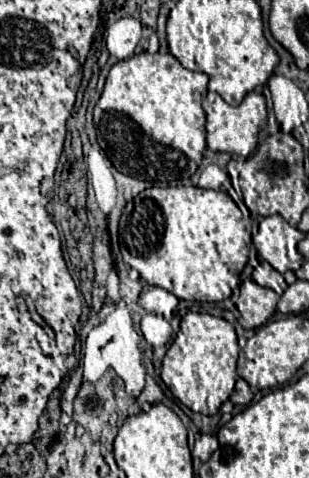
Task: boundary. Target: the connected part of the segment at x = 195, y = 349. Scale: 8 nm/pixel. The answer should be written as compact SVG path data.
M189 312L181 318L181 330L163 358L161 378L173 396L179 398L187 408L211 416L233 392L237 380L237 356L237 334L225 318L217 318L205 312Z

